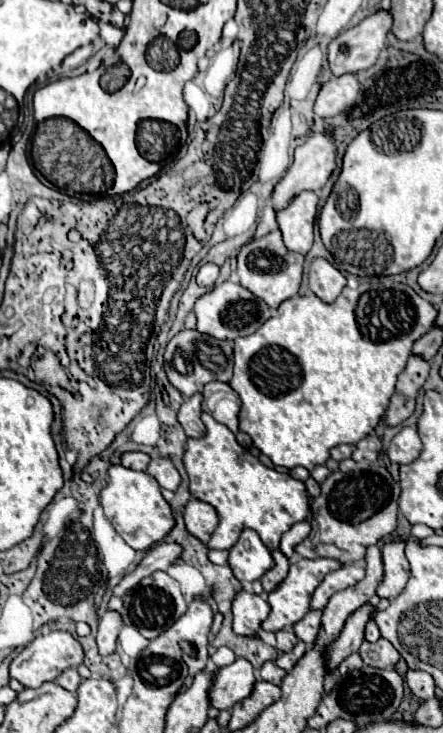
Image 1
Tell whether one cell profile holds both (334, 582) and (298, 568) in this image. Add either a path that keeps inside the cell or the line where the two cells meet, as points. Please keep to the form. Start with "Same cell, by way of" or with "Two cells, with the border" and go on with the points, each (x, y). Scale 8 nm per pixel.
Two cells, with the border (310, 610), (312, 595), (315, 593), (317, 586), (321, 584), (327, 574), (339, 571), (339, 568), (342, 568), (344, 565)

